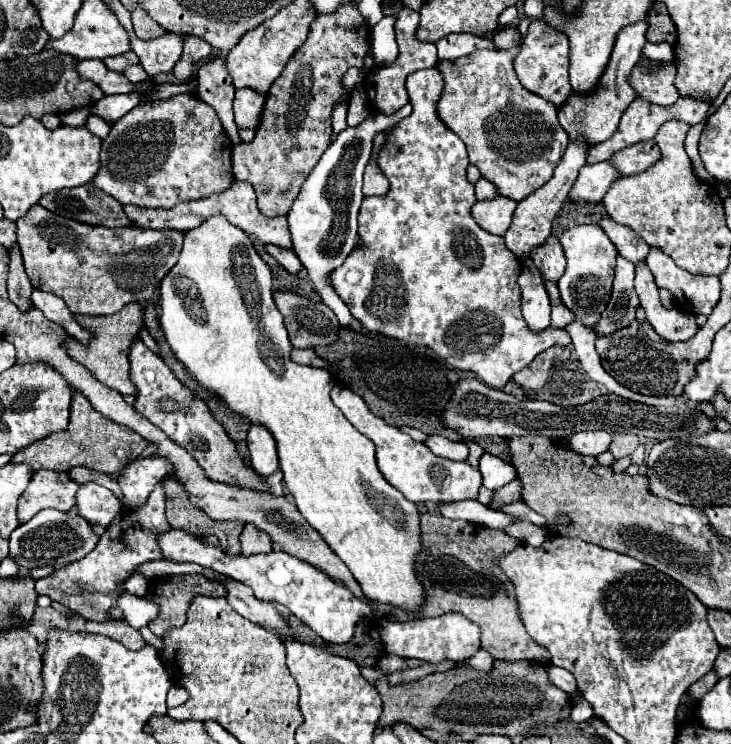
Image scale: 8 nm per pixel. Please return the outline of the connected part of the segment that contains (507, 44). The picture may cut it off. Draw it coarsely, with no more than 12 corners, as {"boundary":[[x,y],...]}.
{"boundary":[[518,27],[496,31],[492,41],[498,49],[512,49],[522,41]]}

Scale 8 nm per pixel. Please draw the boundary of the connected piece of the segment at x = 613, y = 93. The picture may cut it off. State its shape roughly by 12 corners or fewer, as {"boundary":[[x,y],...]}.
{"boundary":[[646,19],[618,33],[588,96],[573,91],[558,120],[590,147],[618,129],[636,99],[630,71],[646,43]]}

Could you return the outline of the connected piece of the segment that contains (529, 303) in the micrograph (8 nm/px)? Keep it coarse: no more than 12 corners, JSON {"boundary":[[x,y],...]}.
{"boundary":[[530,259],[518,279],[530,331],[550,327],[550,299]]}

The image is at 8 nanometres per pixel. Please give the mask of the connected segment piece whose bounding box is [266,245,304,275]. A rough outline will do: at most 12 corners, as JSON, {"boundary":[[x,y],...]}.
{"boundary":[[266,245],[288,273],[304,269],[292,249]]}

